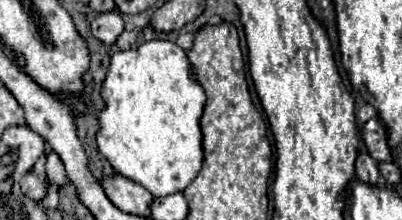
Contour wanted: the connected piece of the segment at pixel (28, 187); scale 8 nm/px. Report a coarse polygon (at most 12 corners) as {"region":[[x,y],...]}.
{"region":[[33,169],[20,181],[21,190],[30,199],[40,201],[48,183],[40,181]]}

